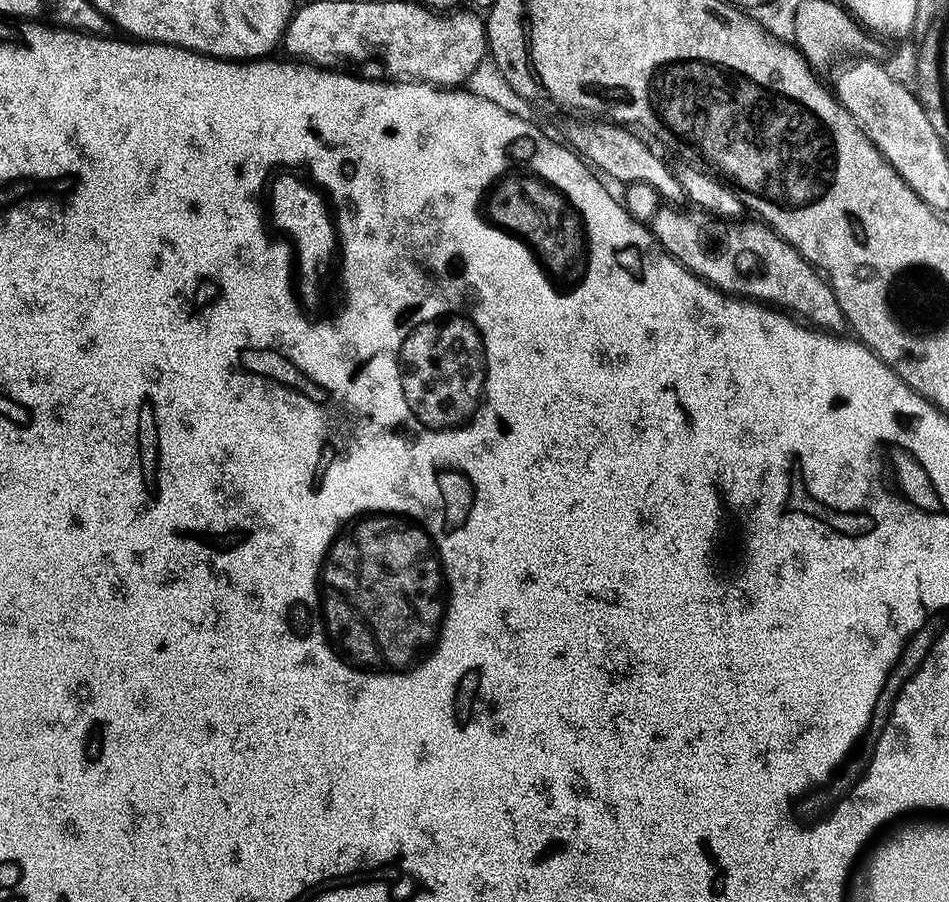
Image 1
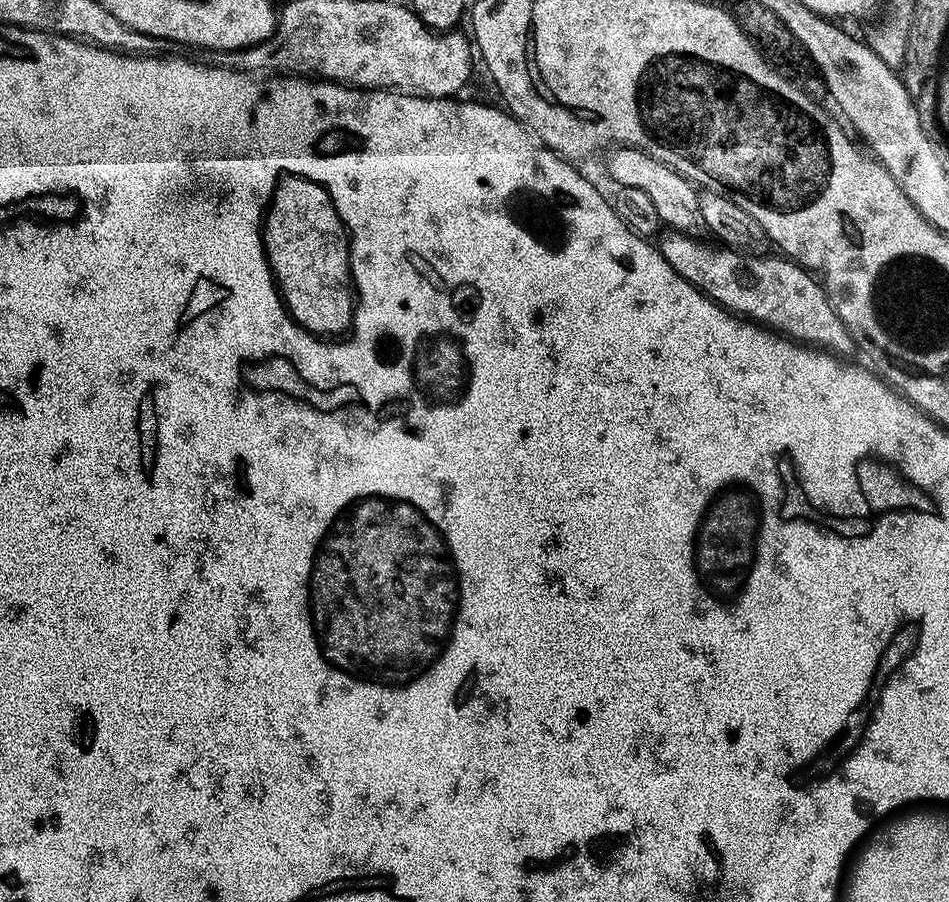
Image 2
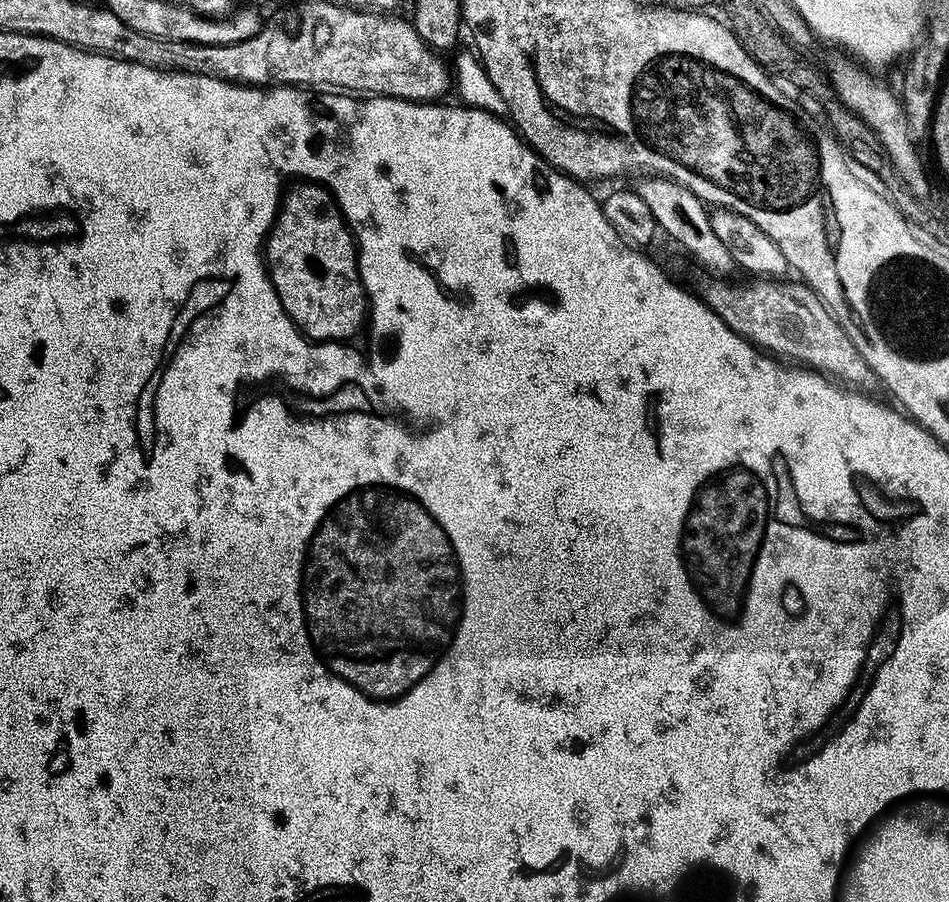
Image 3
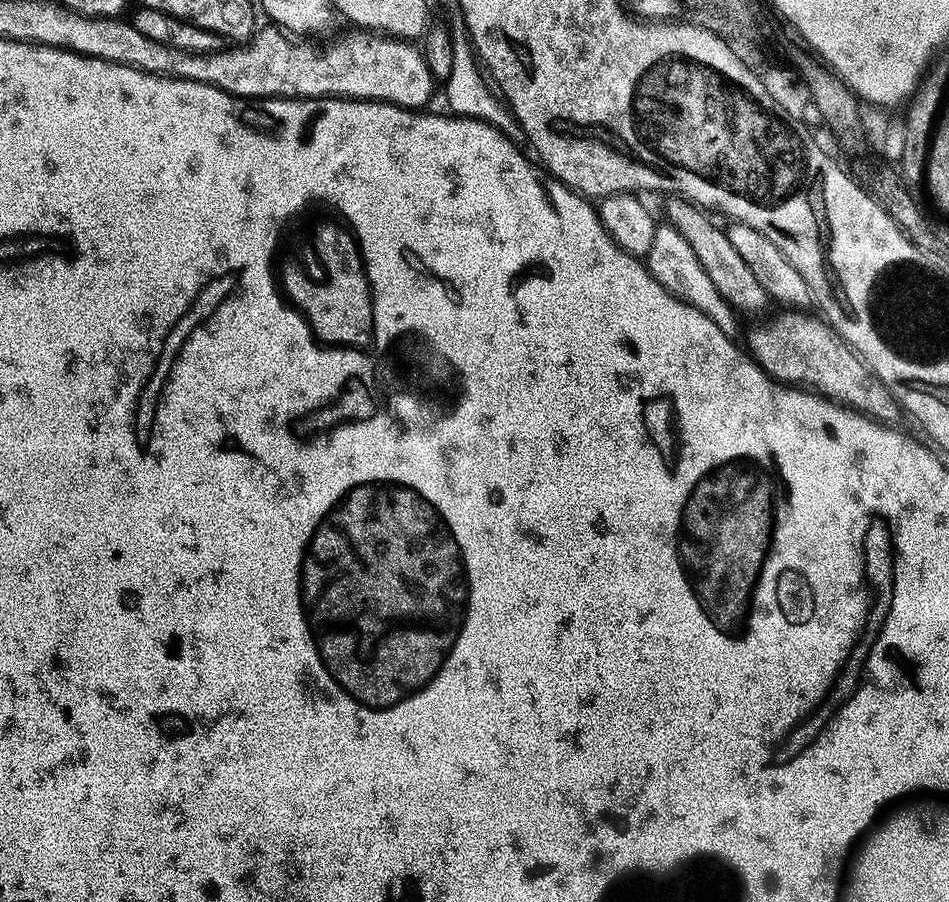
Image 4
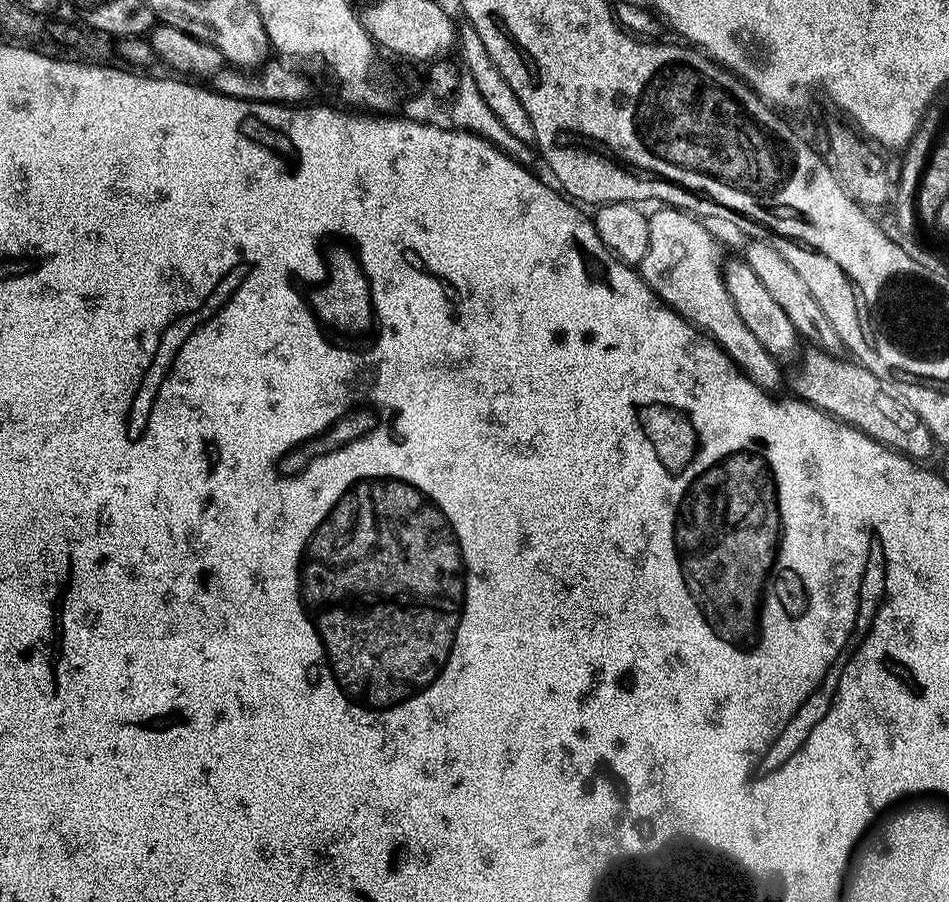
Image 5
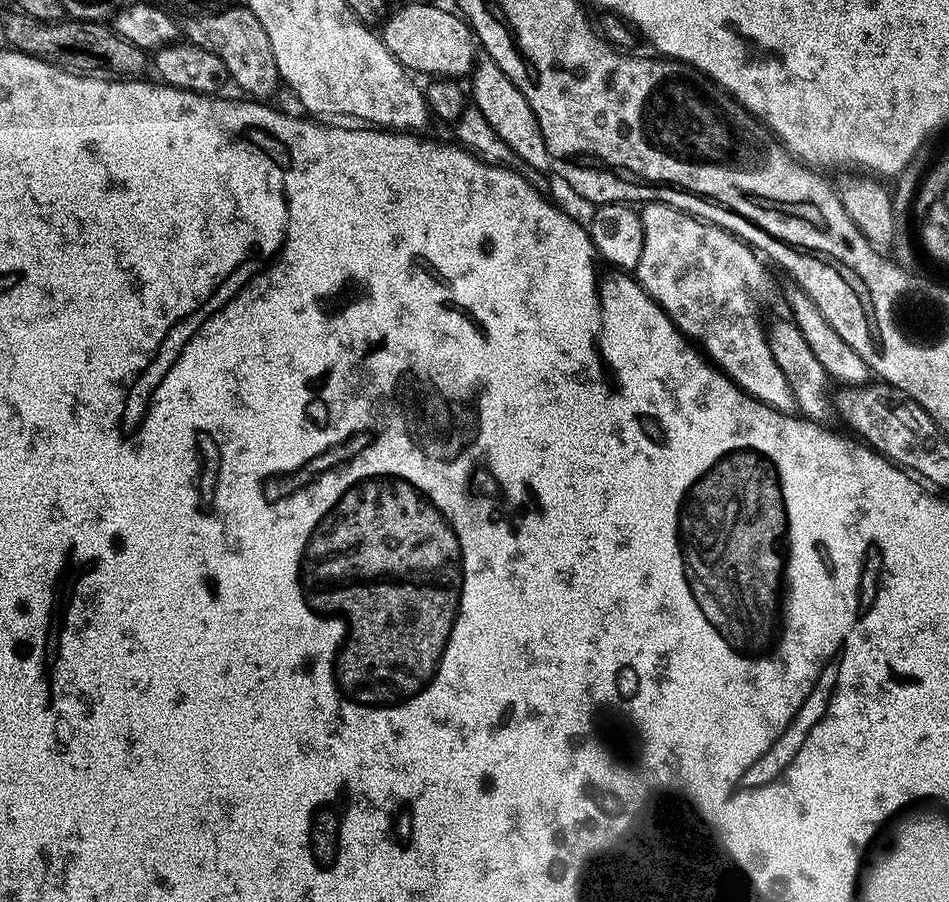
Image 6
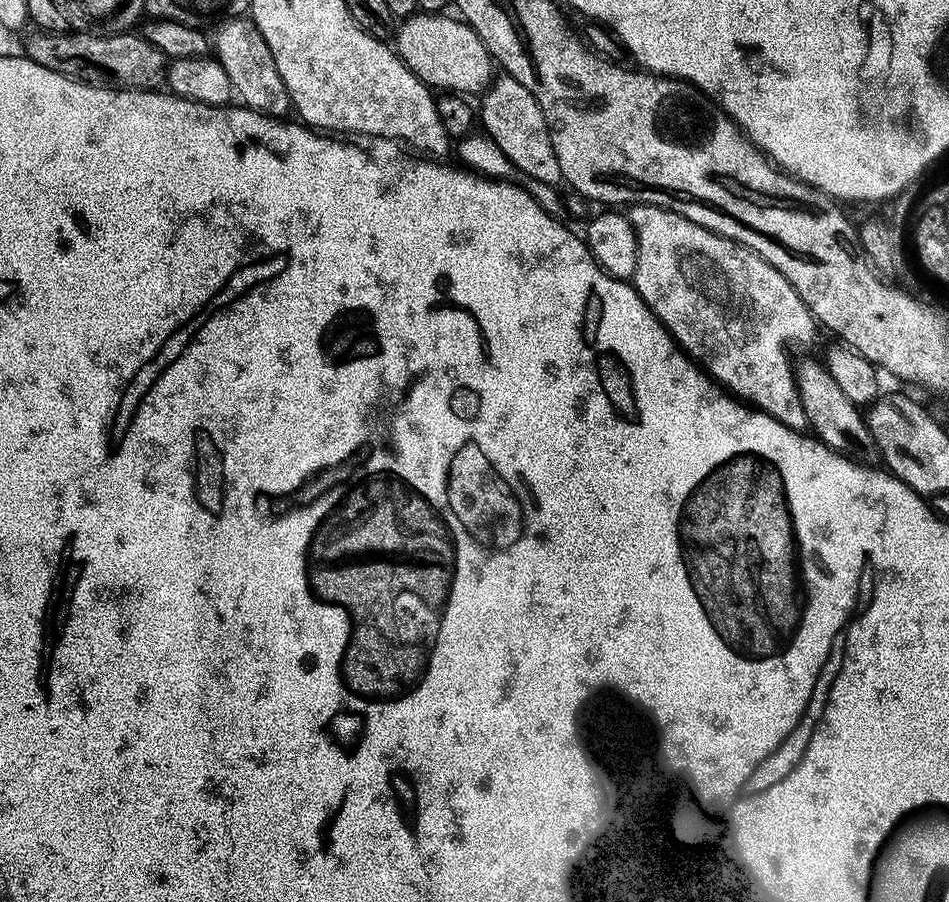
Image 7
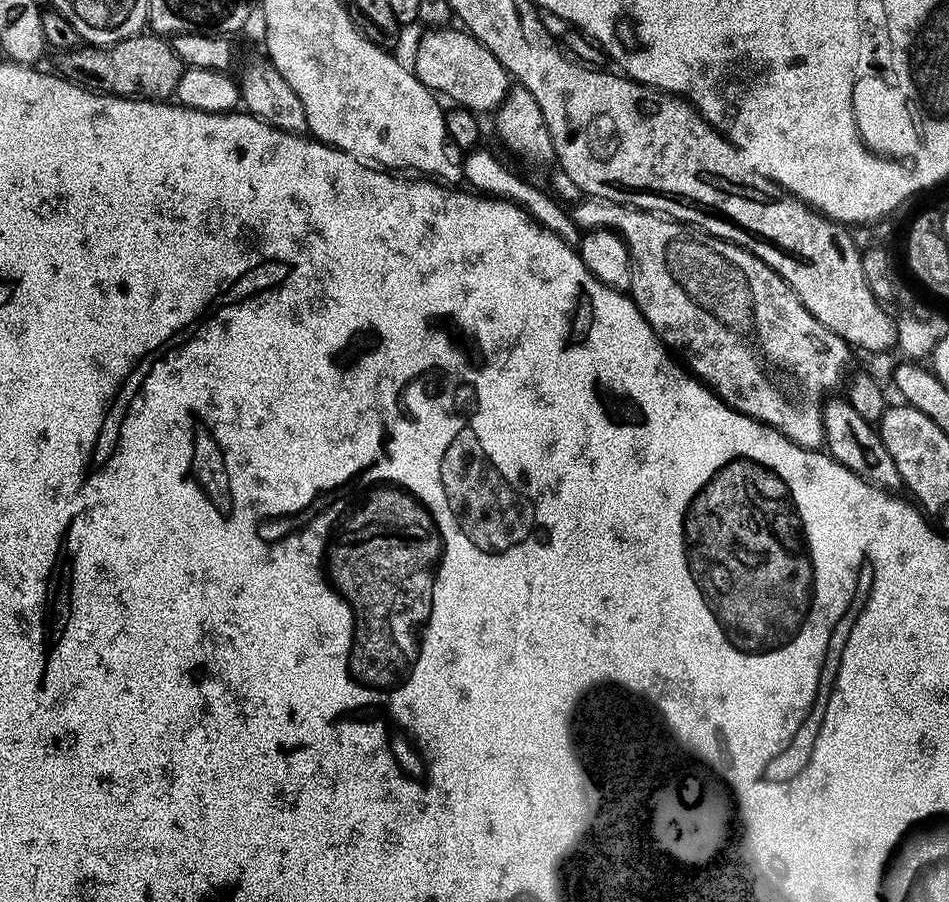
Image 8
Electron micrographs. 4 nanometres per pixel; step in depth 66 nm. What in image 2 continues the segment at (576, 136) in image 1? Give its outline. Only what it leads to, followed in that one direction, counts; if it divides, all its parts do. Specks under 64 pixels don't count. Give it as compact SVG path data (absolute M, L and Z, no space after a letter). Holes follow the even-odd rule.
M616 146L607 153L607 156L608 172L612 175L613 185L622 188L634 186L634 190L642 190L650 198L650 202L654 202L654 210L658 210L658 218L665 229L694 237L699 237L705 231L697 185L691 184L682 174L650 158L637 148Z

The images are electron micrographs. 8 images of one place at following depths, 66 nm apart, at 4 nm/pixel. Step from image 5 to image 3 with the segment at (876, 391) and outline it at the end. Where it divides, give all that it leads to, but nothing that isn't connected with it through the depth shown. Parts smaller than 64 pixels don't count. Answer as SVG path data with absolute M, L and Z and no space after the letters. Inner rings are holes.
M716 278L711 281L713 284L702 292L704 303L710 310L714 310L714 314L718 314L718 318L722 318L722 322L726 322L726 326L730 326L730 330L734 330L734 334L738 334L743 340L750 341L752 345L767 352L773 358L818 372L849 389L872 390L868 388L877 387L878 381L872 368L862 358L862 354L858 354L846 330L842 330L834 314L830 314L827 306L817 298L813 288L809 288L803 282L784 284L788 282L777 282L772 278L752 278L749 281L745 288L735 288L734 285L728 284L732 282Z

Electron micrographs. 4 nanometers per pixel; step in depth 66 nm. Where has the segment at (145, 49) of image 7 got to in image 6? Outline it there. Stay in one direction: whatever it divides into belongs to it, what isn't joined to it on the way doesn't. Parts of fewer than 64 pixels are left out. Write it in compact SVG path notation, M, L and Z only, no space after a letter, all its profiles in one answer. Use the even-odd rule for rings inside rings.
M19 10L11 11L4 16L3 43L13 52L33 56L80 76L98 76L110 80L140 78L145 75L144 67L149 67L149 53L120 36L107 23L65 18L59 24L51 24L38 22L38 18L30 18Z

